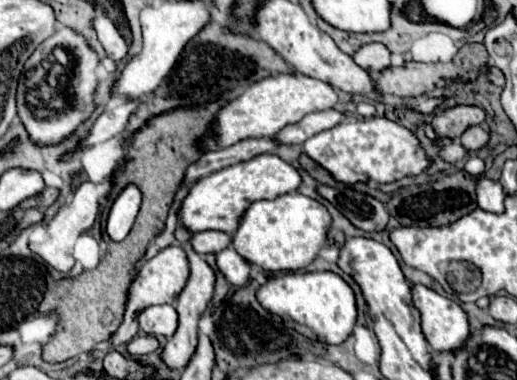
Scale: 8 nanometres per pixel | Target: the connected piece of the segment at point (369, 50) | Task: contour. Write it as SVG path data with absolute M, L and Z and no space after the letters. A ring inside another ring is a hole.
M365 44L363 48L359 48L359 52L355 52L353 60L365 72L375 76L375 72L389 68L389 64L391 64L389 56L391 56L391 52L387 52L387 48L383 48L383 44Z

